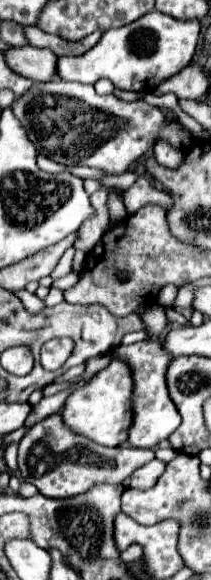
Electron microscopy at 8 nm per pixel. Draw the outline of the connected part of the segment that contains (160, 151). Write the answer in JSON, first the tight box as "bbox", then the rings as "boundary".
{"bbox":[153,140,183,168],"boundary":[[[157,140],[157,144],[153,146],[153,154],[157,162],[167,168],[177,168],[177,164],[183,160],[183,154],[179,154],[179,150],[167,144],[167,140]]]}

